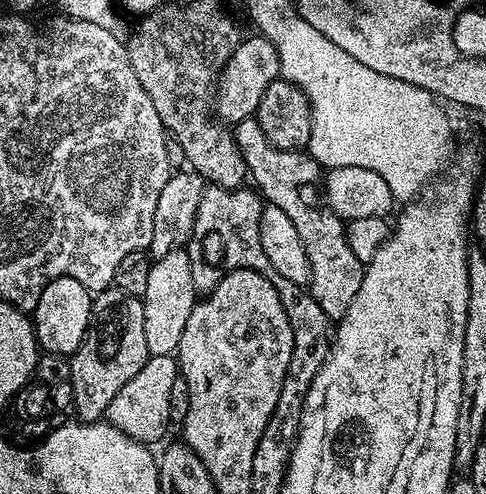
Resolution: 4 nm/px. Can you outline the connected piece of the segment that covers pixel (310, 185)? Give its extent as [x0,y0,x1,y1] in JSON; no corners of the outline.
[234,117,365,321]

